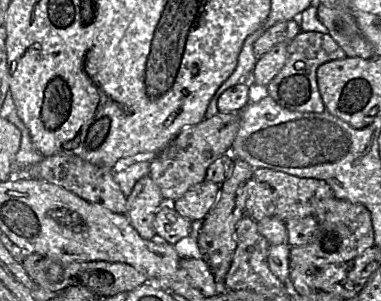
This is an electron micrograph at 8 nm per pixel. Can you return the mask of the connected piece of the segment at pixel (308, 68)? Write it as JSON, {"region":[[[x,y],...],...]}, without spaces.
{"region":[[[315,31],[299,32],[288,45],[288,58],[278,74],[266,86],[267,92],[280,106],[291,111],[302,113],[321,113],[326,110],[319,92],[316,72],[318,67],[328,61],[348,57],[344,50],[327,33]]]}

